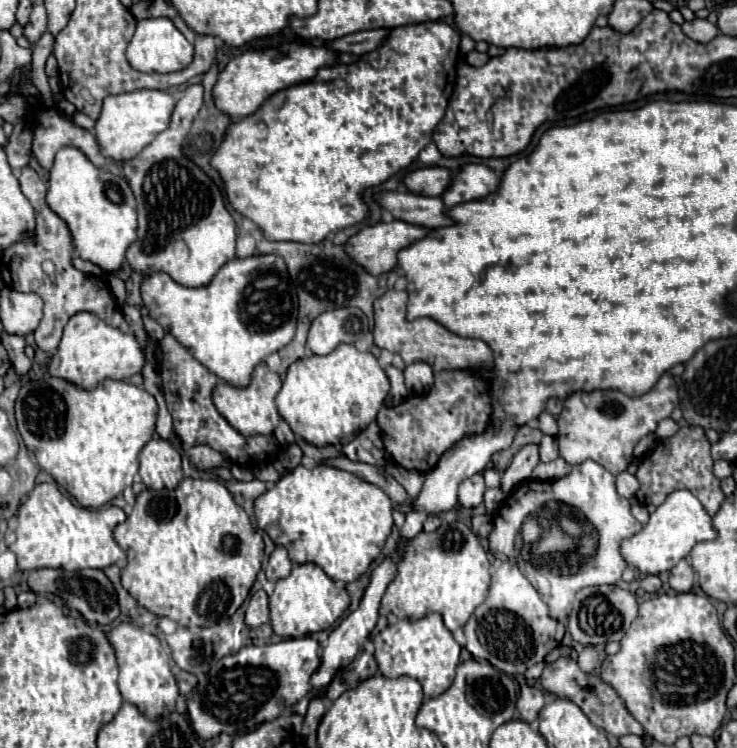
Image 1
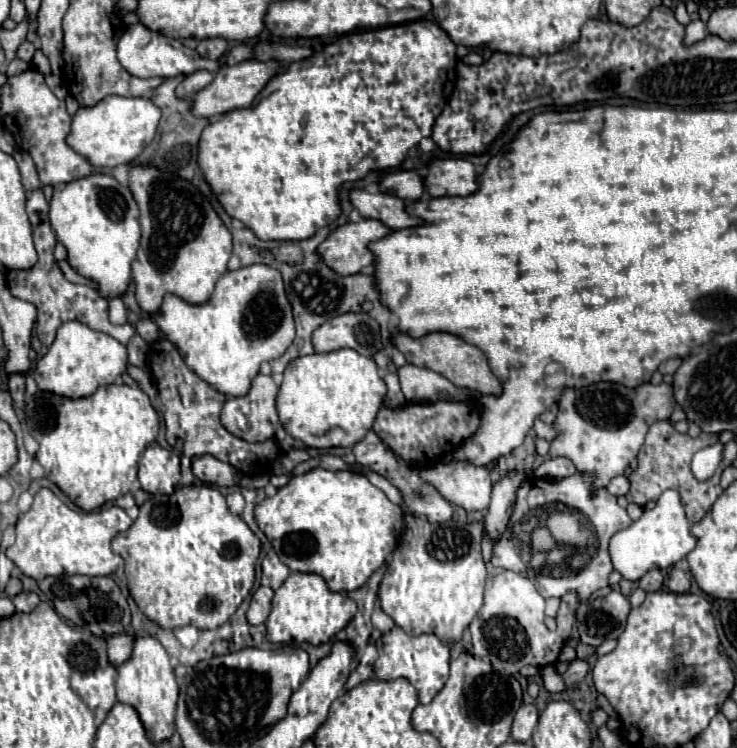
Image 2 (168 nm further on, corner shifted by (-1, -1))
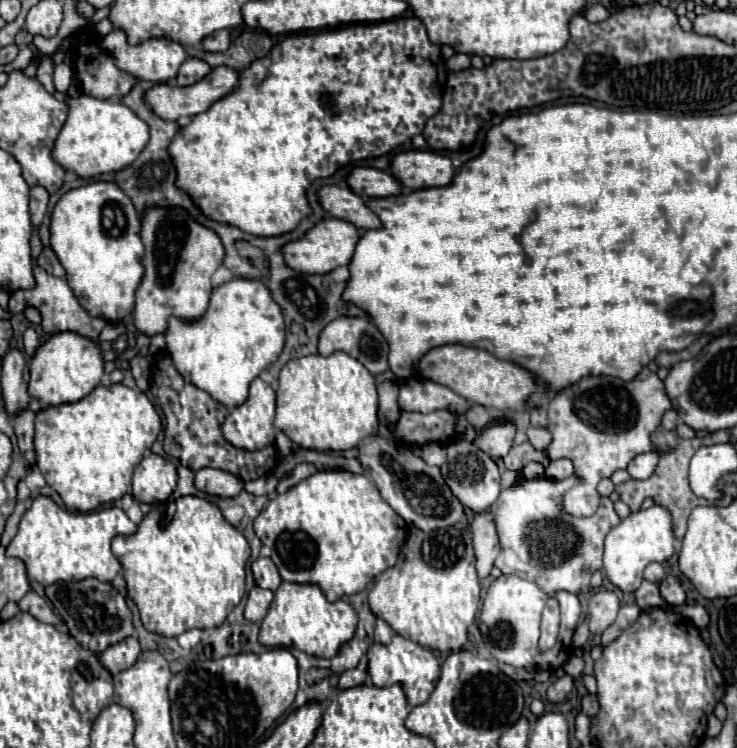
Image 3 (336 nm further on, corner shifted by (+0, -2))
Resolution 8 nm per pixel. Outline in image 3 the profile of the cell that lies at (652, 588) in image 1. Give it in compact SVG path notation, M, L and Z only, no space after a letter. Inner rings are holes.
M652 562L644 570L644 580L648 580L648 582L660 582L664 578L664 574L666 574L664 566L660 562Z

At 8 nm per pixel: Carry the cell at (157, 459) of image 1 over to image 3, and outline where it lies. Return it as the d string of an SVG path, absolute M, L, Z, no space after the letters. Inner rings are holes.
M148 450L134 470L132 496L134 500L146 504L164 502L176 490L176 480L176 466Z

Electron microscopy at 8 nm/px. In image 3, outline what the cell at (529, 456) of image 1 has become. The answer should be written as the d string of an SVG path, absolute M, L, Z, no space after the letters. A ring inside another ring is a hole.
M482 512L472 520L470 530L472 530L472 542L474 542L474 554L476 554L476 572L478 572L478 578L486 578L500 552L494 518L488 512Z

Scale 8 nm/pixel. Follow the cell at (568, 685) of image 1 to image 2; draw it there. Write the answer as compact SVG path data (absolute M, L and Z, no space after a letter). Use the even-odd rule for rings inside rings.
M547 665L541 669L541 675L543 675L543 687L549 691L549 693L561 693L561 691L567 691L567 683L563 679L563 673L557 671L557 665Z

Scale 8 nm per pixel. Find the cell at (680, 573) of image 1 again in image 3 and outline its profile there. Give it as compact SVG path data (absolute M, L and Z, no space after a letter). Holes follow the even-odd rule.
M666 574L666 578L660 582L660 596L662 596L670 606L676 606L676 604L684 604L684 602L686 602L684 588L682 588L682 584L678 582L678 578L672 576L672 574Z

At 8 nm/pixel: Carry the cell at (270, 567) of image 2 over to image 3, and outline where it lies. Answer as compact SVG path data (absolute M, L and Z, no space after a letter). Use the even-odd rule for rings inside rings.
M258 558L252 562L252 574L254 574L254 580L260 588L268 588L268 590L276 590L282 582L280 574L278 574L278 568L274 566L274 562L270 558Z

